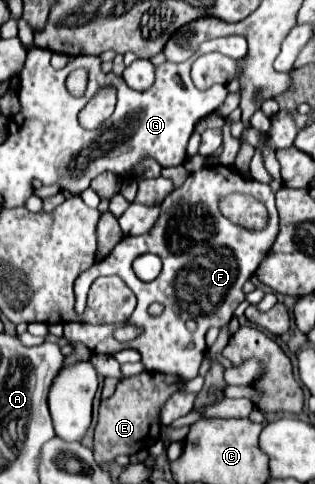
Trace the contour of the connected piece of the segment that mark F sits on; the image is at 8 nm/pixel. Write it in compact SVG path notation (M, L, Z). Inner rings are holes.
M213 164L195 174L189 174L183 186L173 190L161 202L161 214L153 228L141 236L125 236L109 256L105 256L99 264L93 264L87 272L83 272L75 280L75 312L85 312L85 296L95 278L105 274L117 274L121 280L133 288L137 296L137 308L127 320L127 324L143 326L145 332L133 342L117 342L111 332L117 324L87 324L87 322L67 322L65 340L69 344L81 342L95 354L117 354L125 348L139 350L143 356L143 364L149 372L163 374L179 374L187 380L195 378L201 366L201 360L207 352L205 332L211 326L225 326L235 308L245 300L243 284L253 276L261 260L267 256L275 236L279 232L279 218L275 210L275 196L267 184L257 180L243 180L235 170ZM229 192L249 192L257 200L261 200L269 212L269 222L261 232L243 230L241 226L233 226L219 210L219 200ZM145 252L157 254L163 260L163 270L159 278L153 282L141 282L133 272L133 260ZM151 302L163 304L161 316L149 316L147 306ZM187 320L197 322L197 330L187 330Z

